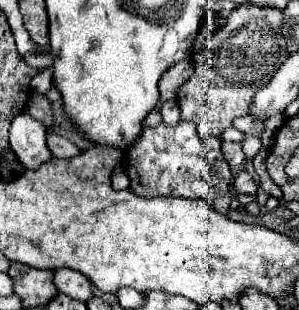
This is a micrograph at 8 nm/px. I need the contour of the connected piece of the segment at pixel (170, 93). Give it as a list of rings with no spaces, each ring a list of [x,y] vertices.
[[[188,58],[176,62],[174,66],[170,66],[164,76],[160,78],[160,104],[166,100],[176,98],[176,92],[180,88],[180,84],[184,80],[188,80],[192,76],[192,64]]]

